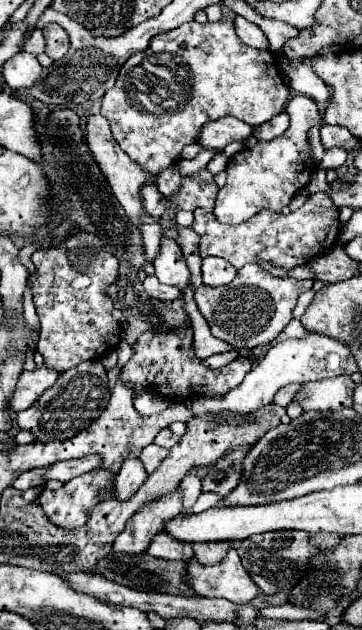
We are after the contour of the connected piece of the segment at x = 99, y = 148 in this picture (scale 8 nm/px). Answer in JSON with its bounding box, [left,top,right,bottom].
[86,115,146,231]

